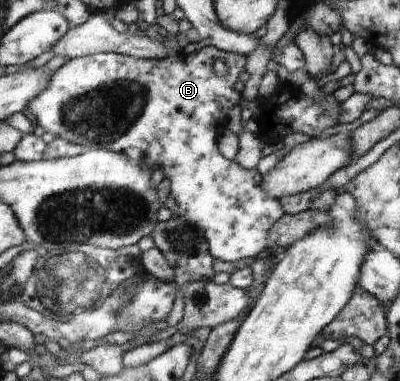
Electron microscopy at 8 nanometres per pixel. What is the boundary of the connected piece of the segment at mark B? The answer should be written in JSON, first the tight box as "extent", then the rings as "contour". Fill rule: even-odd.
{"extent":[23,46,284,263],"contour":[[[206,46],[200,51],[190,54],[190,56],[179,54],[178,56],[166,56],[162,59],[137,59],[122,53],[96,53],[85,57],[76,57],[68,60],[51,75],[48,88],[44,90],[43,94],[38,94],[34,100],[28,102],[28,106],[24,108],[23,114],[27,113],[28,109],[30,109],[30,114],[36,118],[35,127],[42,127],[45,132],[52,132],[52,134],[55,134],[58,138],[65,138],[68,142],[74,142],[74,144],[78,143],[85,151],[94,149],[111,150],[118,154],[124,154],[126,158],[134,160],[136,164],[143,164],[151,171],[162,167],[164,178],[166,178],[168,184],[170,184],[171,194],[177,201],[177,216],[184,218],[190,226],[194,226],[194,228],[198,228],[198,230],[202,232],[204,240],[208,242],[209,253],[213,258],[229,263],[246,259],[252,261],[256,257],[263,256],[267,253],[266,238],[268,238],[268,232],[272,230],[274,222],[284,214],[284,210],[279,200],[274,200],[274,198],[264,192],[264,188],[262,188],[261,185],[262,175],[255,168],[242,168],[242,166],[235,161],[224,158],[219,151],[218,129],[233,127],[235,124],[232,106],[238,104],[242,96],[240,96],[241,92],[236,92],[234,84],[238,82],[240,74],[244,72],[244,64],[246,64],[245,55],[225,53],[222,50],[216,49],[214,46]],[[214,54],[216,54],[216,59],[228,63],[229,71],[226,76],[216,76],[216,74],[214,74],[214,70],[212,70]]]}

